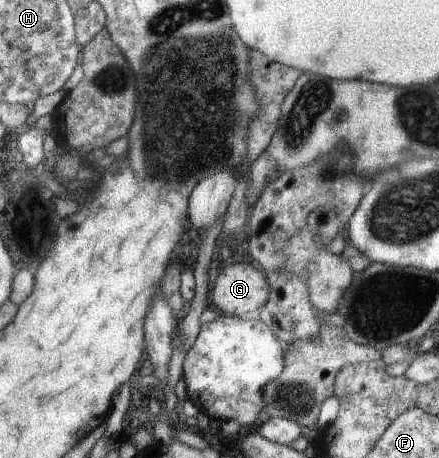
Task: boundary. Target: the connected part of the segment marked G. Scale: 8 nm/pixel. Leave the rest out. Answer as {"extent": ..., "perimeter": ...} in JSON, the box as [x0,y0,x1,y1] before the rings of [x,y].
{"extent":[210,263,270,317],"perimeter":[[[232,263],[218,271],[210,302],[218,312],[235,317],[255,315],[270,294],[270,285],[250,263]]]}

